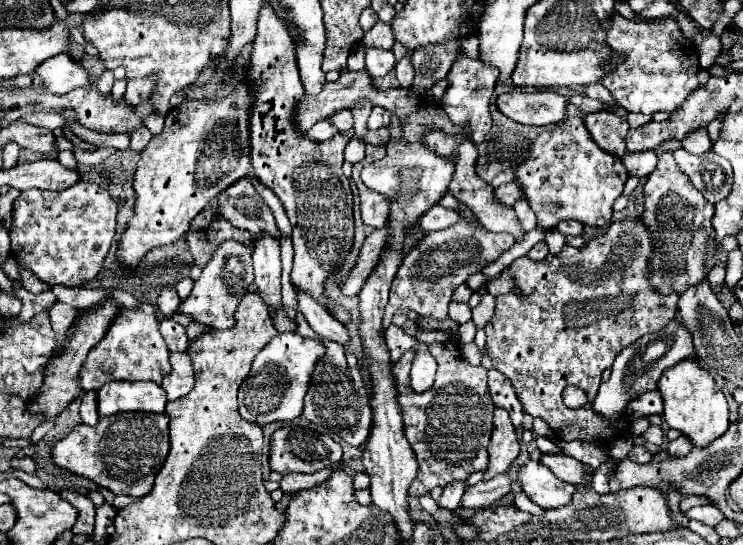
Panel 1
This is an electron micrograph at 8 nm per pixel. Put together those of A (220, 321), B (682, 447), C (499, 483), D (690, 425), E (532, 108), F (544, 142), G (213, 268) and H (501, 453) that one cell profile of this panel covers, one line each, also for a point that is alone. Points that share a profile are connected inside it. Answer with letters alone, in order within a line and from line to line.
A G
B
C
D
E
F
H

